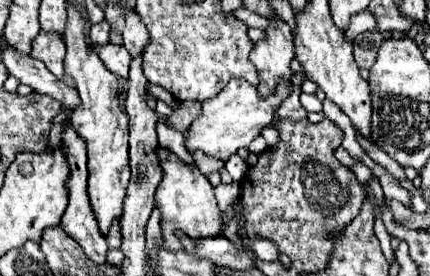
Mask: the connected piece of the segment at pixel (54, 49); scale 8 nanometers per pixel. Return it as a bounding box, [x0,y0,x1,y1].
[30,31,66,79]

